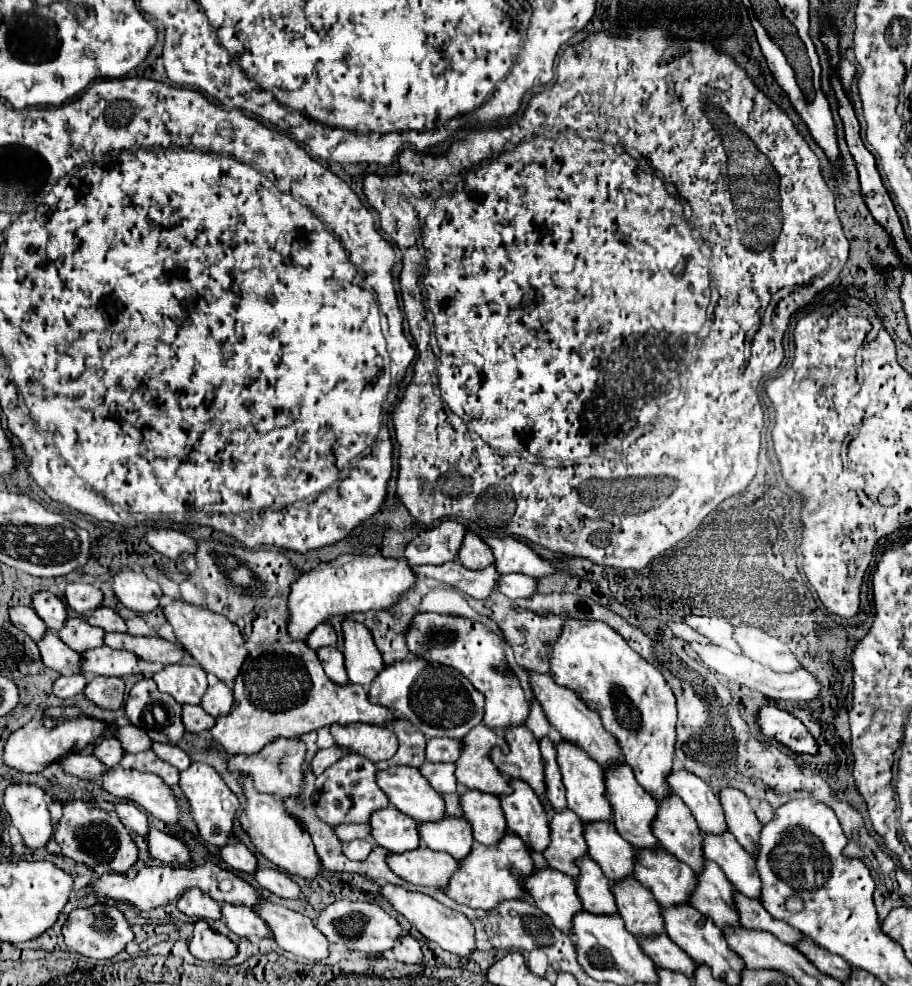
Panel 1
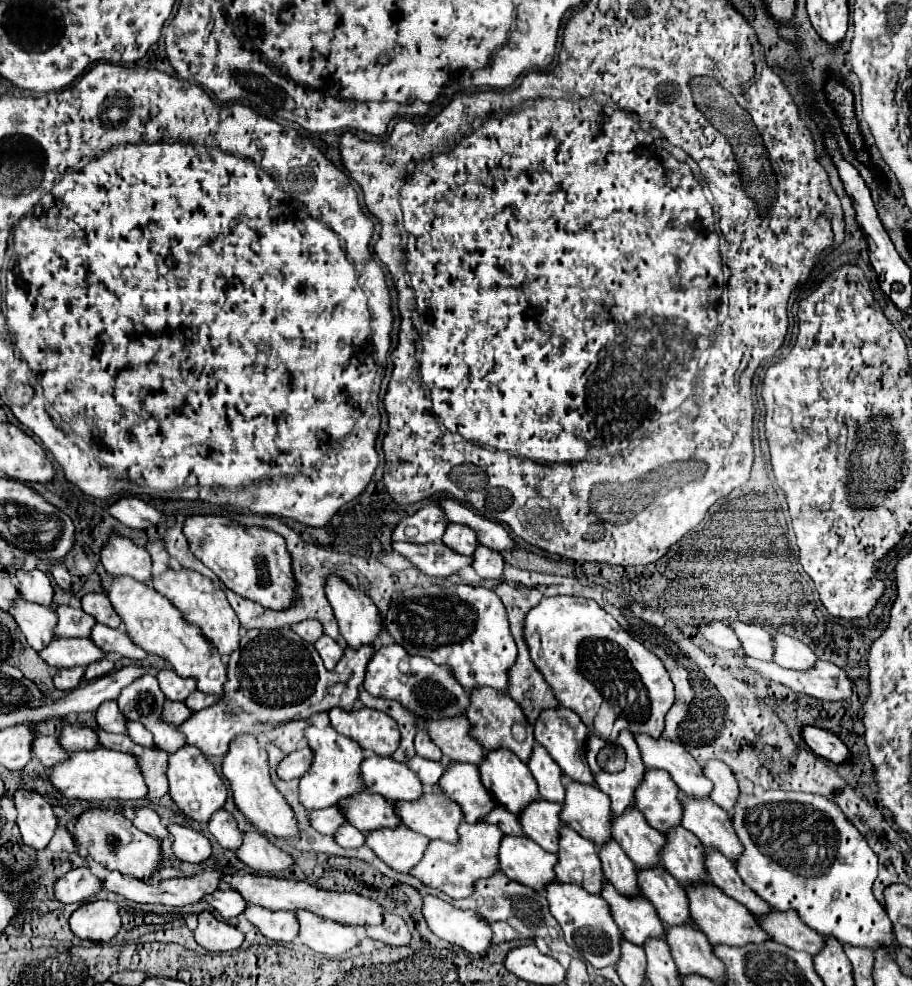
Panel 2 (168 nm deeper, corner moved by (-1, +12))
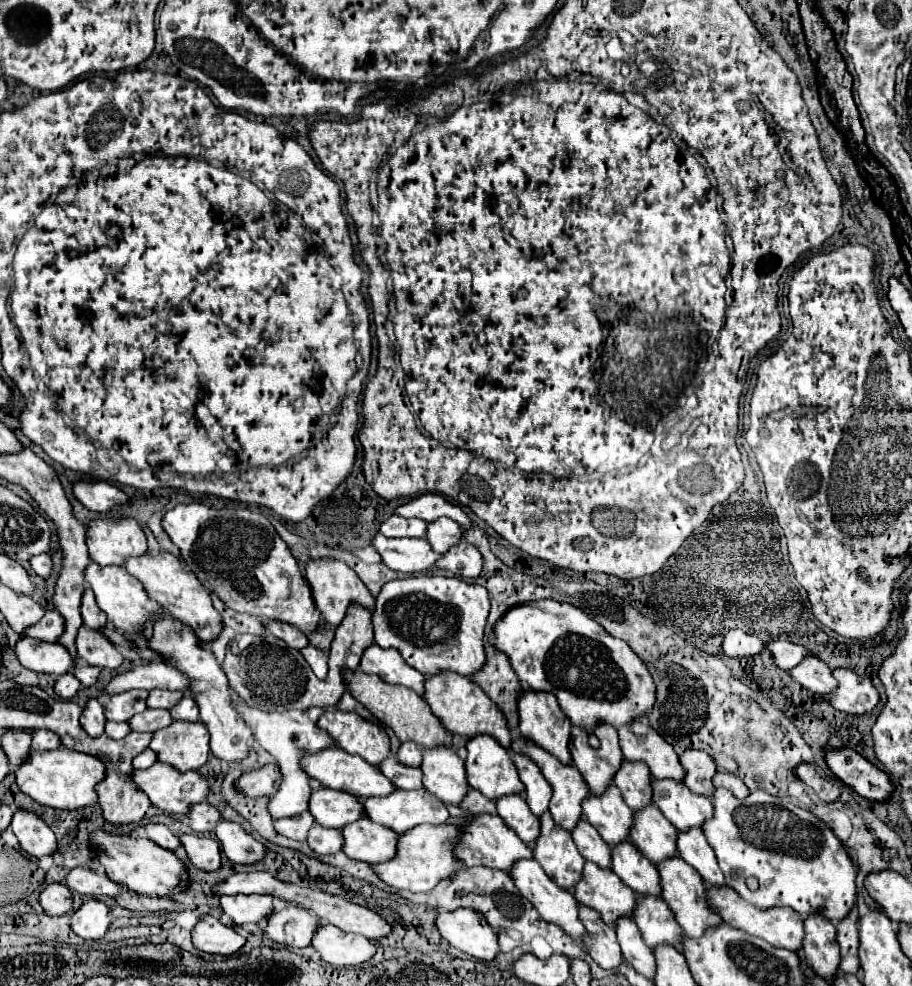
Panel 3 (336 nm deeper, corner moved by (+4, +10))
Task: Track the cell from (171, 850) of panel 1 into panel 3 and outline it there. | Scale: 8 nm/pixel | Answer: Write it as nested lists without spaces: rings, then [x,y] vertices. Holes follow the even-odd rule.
[[[182,835],[180,837],[190,863],[204,871],[220,869],[220,843],[212,837],[198,837],[198,835]]]

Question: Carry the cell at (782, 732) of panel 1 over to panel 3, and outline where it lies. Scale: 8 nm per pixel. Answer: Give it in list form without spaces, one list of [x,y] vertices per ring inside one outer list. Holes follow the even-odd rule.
[[[852,749],[828,751],[826,763],[842,783],[852,787],[864,799],[882,803],[894,793],[890,777]]]

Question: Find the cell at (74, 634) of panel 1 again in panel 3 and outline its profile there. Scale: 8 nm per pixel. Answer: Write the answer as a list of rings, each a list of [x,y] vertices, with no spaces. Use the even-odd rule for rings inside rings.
[[[46,611],[40,621],[26,627],[24,635],[40,641],[56,641],[62,635],[62,617],[56,611]]]

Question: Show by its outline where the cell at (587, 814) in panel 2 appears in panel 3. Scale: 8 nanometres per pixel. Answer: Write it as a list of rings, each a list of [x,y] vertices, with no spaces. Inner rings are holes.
[[[514,739],[512,745],[510,745],[510,751],[514,753],[522,753],[522,755],[528,755],[542,771],[542,775],[546,777],[546,781],[550,783],[552,787],[552,799],[550,799],[550,813],[552,813],[552,819],[564,827],[564,829],[574,829],[576,821],[582,817],[582,799],[588,795],[588,789],[586,789],[586,781],[582,781],[582,775],[578,773],[578,769],[574,769],[574,765],[564,765],[562,761],[558,761],[556,757],[552,757],[548,751],[544,751],[542,747],[538,747],[536,743],[532,741],[520,741],[520,739]]]

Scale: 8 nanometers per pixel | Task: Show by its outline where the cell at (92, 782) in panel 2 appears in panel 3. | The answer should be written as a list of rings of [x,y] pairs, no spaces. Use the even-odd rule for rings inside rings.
[[[32,751],[28,759],[14,771],[16,785],[22,793],[30,795],[34,801],[54,809],[80,809],[96,803],[98,795],[94,791],[96,783],[104,777],[104,765],[96,757],[78,751]]]

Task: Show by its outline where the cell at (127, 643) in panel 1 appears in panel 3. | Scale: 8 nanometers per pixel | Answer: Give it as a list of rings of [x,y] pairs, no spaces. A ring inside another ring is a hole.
[[[86,625],[80,627],[76,637],[76,649],[78,657],[94,667],[104,669],[116,669],[122,665],[122,653],[96,629],[90,629]]]

